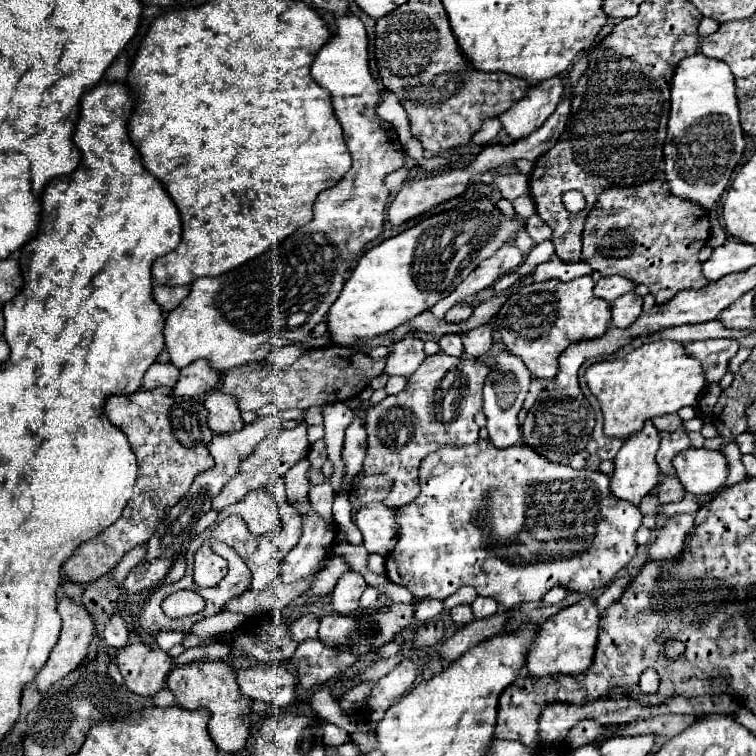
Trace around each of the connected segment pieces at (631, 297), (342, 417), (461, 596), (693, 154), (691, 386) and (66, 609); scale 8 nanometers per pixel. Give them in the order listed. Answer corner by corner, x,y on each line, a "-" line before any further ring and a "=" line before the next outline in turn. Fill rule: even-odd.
631,290
631,292
623,294
621,298
617,298
611,304
611,310
613,310
611,324
617,328
631,326
637,320
637,316
641,314
641,306
643,306
643,298
637,292
=
327,404
323,408
323,426
325,426
325,442
327,442
327,452
329,460
335,464
335,474
331,478
333,488
337,490
341,480
343,480
343,464
341,464
341,448
343,448
343,436
345,428
353,420
353,412
343,404
=
463,586
463,588
459,588
453,596
445,598
445,608
451,610
451,608
455,608
455,606
459,606
459,604
471,604
475,598
477,598
475,588
473,588
473,586
=
697,52
691,58
685,58
679,68
675,70
671,82
671,116
667,126
667,140
665,140
665,176
675,196
683,200
691,200
705,210
711,210
721,194
727,190
731,174
739,164
745,150
745,134
739,124
739,108
737,108
737,94
731,70
727,64
707,58
=
675,340
647,342
641,348
613,362
595,362
585,372
591,392
601,402
605,416
605,434
627,438
643,428
645,420
677,412
683,406
695,406
705,386
701,362
691,358
683,344
=
61,598
61,600
57,602
57,610
59,610
61,620
63,620
61,638
59,638
57,646
53,648
53,652
51,652
49,660
45,662
45,666
39,670
39,674
37,674
35,680
31,682
31,686
37,688
39,692
51,688
57,680
65,678
71,670
75,670
75,668
85,660
87,650
89,650
89,644
91,644
91,640
93,640
93,636
95,636
95,622
93,622
93,618
89,616
89,612
85,610
83,604
77,604
77,602
71,600
71,598

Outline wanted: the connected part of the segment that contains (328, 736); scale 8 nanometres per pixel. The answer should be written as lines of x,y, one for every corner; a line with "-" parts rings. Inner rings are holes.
326,723
324,725
323,743
326,747
338,747
344,741
350,741
350,735
340,728
332,729
333,724

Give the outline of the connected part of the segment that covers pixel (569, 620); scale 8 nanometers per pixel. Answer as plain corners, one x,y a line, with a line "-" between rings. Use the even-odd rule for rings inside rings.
583,598
577,604
557,612
547,622
541,624
539,636
535,638
535,644
531,644
531,652
527,654
527,670
531,676
555,676
555,674
583,674
595,656
597,646
597,632
599,632
599,620
601,612
595,606
593,598

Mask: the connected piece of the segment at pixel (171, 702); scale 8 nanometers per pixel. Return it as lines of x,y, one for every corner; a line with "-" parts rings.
167,688
159,690
159,692
155,694
155,698
153,698
153,700
155,700
155,704
157,704
157,706
161,706
161,708
167,708
167,706
177,706
177,704
175,704
175,696
173,696

